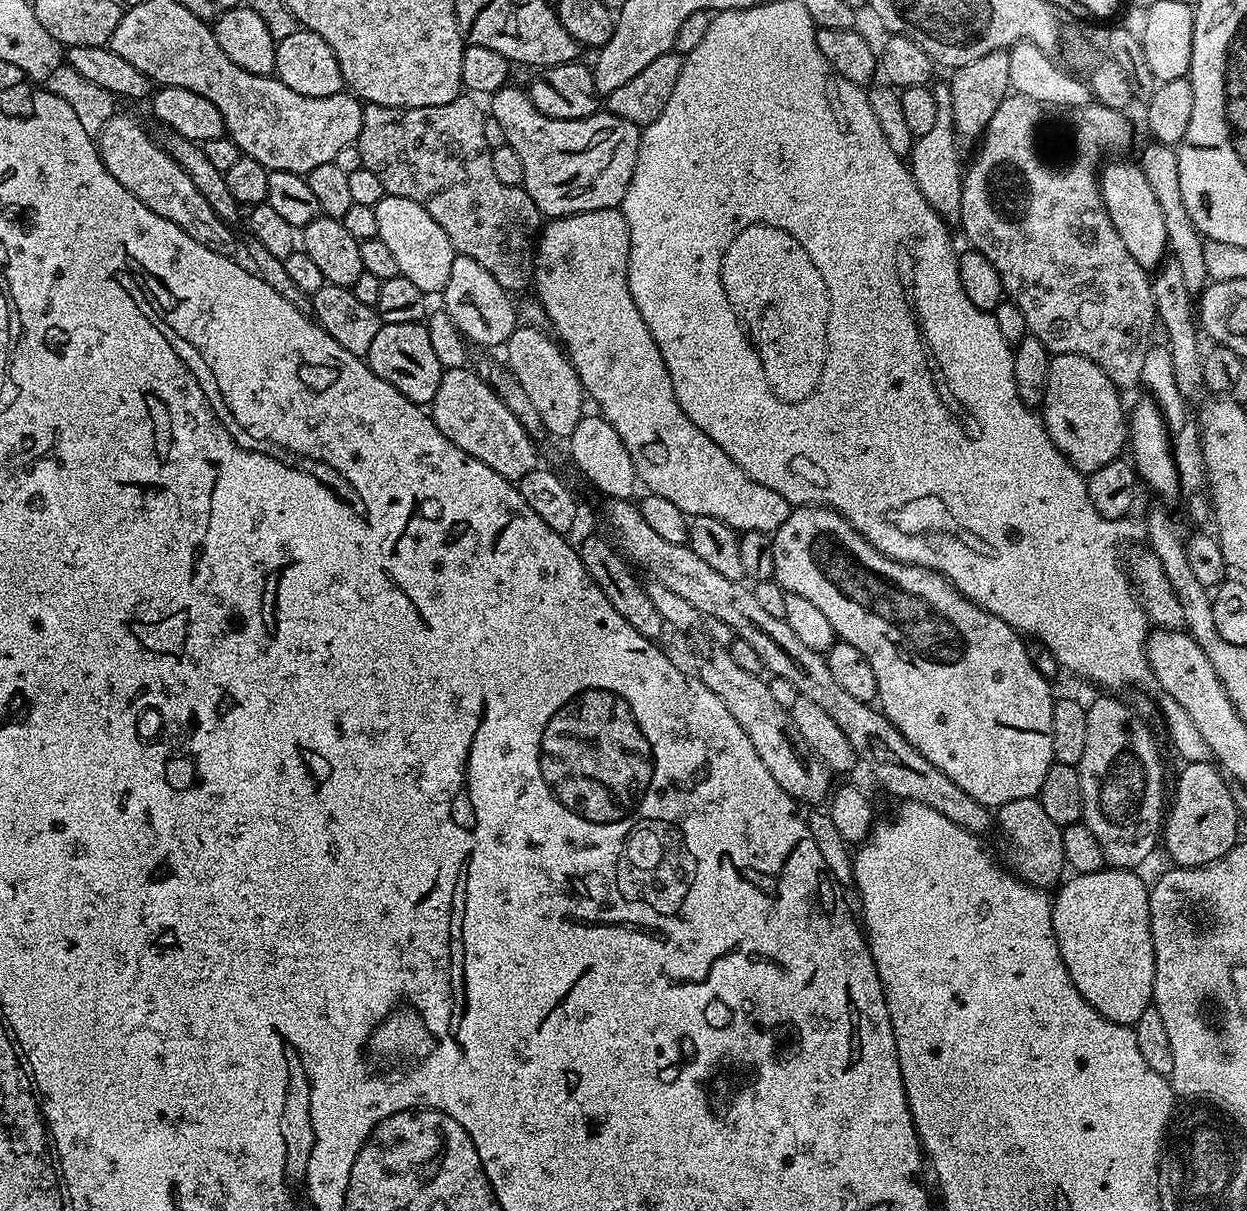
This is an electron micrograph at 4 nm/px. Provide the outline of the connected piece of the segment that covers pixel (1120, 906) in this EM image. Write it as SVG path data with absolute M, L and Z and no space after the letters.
M1105 866L1099 872L1076 874L1055 889L1052 900L1052 929L1058 938L1062 962L1082 994L1110 1022L1134 1026L1142 1018L1142 1010L1152 1004L1154 986L1154 942L1150 934L1150 888L1141 873L1127 868Z

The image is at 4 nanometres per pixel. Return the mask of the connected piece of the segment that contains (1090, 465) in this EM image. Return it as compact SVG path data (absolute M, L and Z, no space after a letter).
M1056 354L1052 356L1048 381L1046 382L1046 394L1042 405L1042 419L1044 429L1050 434L1054 446L1064 457L1085 474L1106 466L1106 462L1121 459L1128 443L1128 421L1126 408L1120 405L1121 389L1106 378L1106 374L1090 358L1078 354Z

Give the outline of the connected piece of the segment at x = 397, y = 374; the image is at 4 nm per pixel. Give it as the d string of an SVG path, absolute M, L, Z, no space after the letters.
M423 323L381 324L378 335L366 357L369 370L378 378L390 382L410 402L421 406L431 405L434 394L438 394L438 382L442 371L438 358L430 343L430 334Z

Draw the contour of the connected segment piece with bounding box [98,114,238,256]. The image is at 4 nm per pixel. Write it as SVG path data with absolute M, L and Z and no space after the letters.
M115 114L106 122L98 135L100 157L118 182L138 198L154 214L162 214L174 226L186 230L194 242L202 242L206 250L214 250L223 256L232 256L238 248L238 236L232 233L233 229L214 210L210 210L210 202L206 202L204 195L196 189L194 182L190 182L190 174L182 170L171 154L159 143L152 141L152 136L132 116Z

